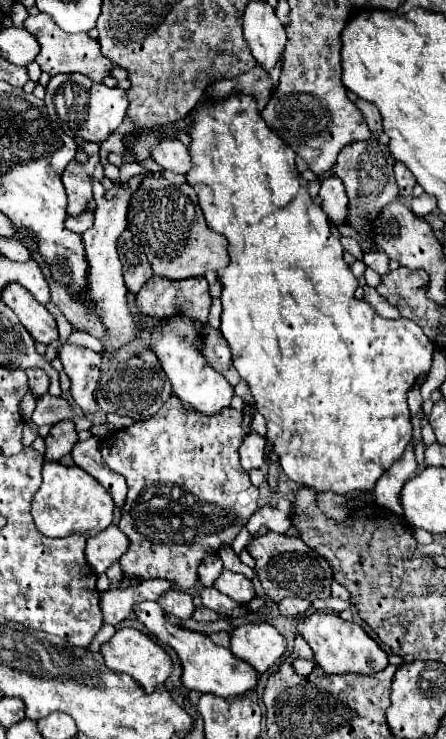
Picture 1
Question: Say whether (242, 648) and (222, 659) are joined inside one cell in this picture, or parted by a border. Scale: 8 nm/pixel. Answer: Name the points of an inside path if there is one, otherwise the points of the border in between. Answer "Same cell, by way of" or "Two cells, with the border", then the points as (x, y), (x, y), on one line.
Two cells, with the border (229, 648), (236, 658), (250, 664), (260, 675)

